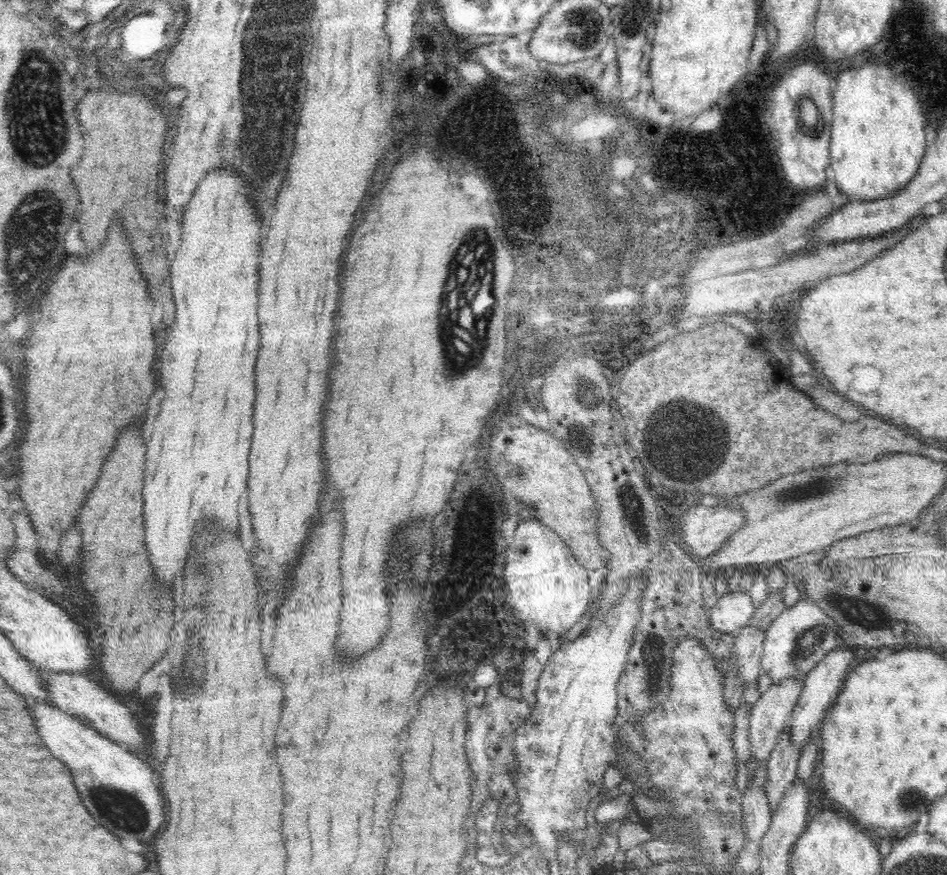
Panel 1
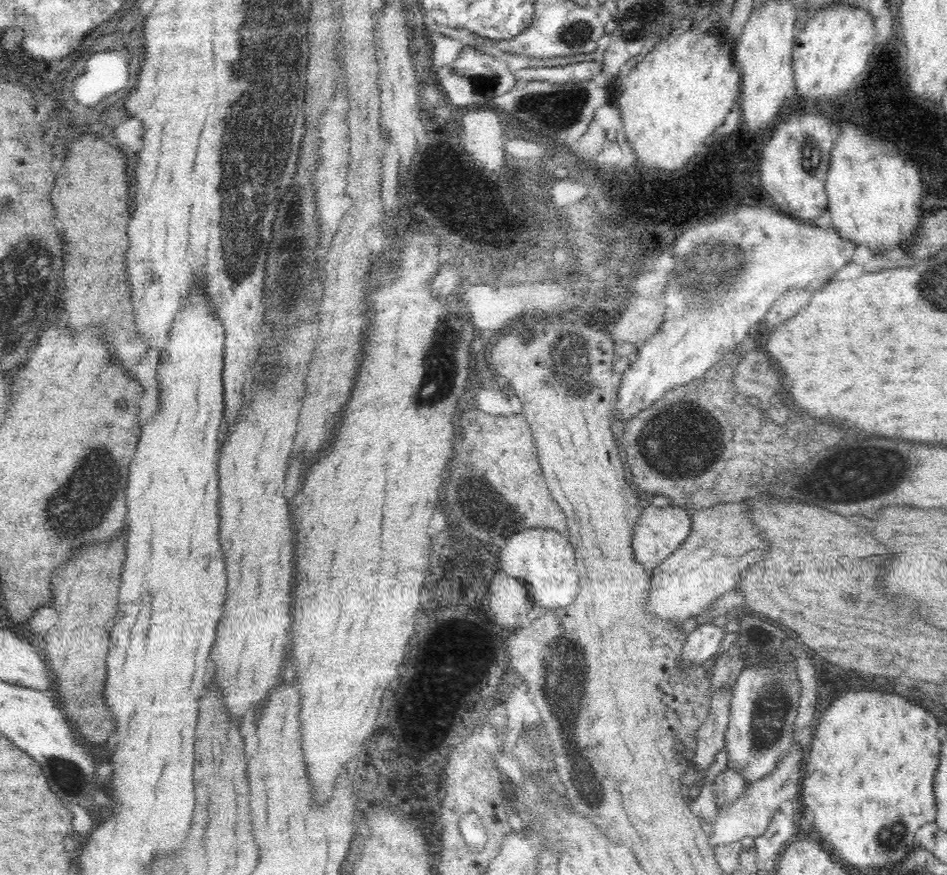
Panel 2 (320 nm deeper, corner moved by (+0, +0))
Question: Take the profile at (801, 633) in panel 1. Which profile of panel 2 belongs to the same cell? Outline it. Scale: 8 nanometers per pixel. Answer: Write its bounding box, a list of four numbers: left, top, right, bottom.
[724,660,801,786]

